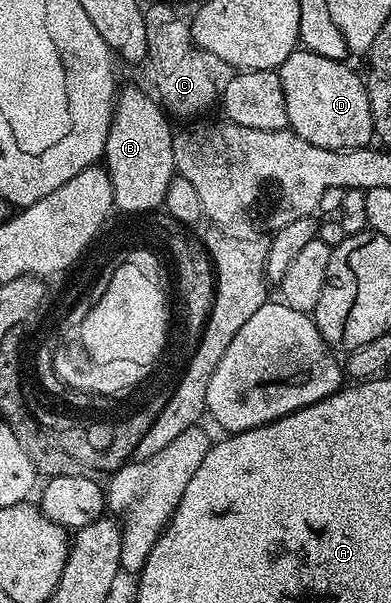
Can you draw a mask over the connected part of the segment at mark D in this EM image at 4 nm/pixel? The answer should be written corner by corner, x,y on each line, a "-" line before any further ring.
300,47
291,53
279,67
282,79
282,95
286,95
286,115
288,128
297,133
306,142
327,149
367,149
373,144
374,130
368,87
363,76
360,77
344,61
326,59
322,55
312,53

